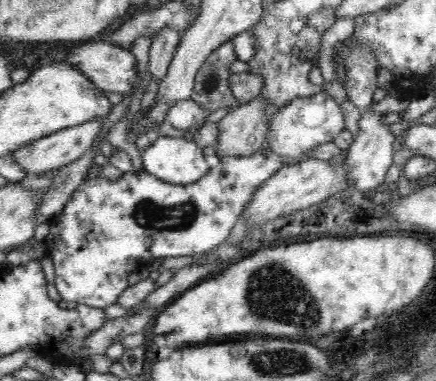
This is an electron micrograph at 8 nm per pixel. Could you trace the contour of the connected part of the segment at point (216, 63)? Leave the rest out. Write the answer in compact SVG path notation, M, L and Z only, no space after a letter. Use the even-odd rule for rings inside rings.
M229 40L221 43L221 46L218 46L201 65L195 77L192 99L199 103L205 111L213 112L225 107L229 107L229 111L231 111L238 106L235 95L227 83L232 74L231 66L235 60L237 60L237 53L235 53L233 41Z

